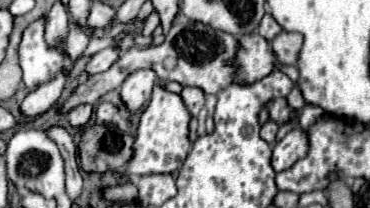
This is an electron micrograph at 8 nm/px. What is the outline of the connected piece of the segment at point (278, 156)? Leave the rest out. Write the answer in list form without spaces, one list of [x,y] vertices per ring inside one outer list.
[[[299,125],[293,127],[279,143],[273,147],[271,165],[275,171],[285,171],[299,159],[303,159],[309,151],[309,135]]]

